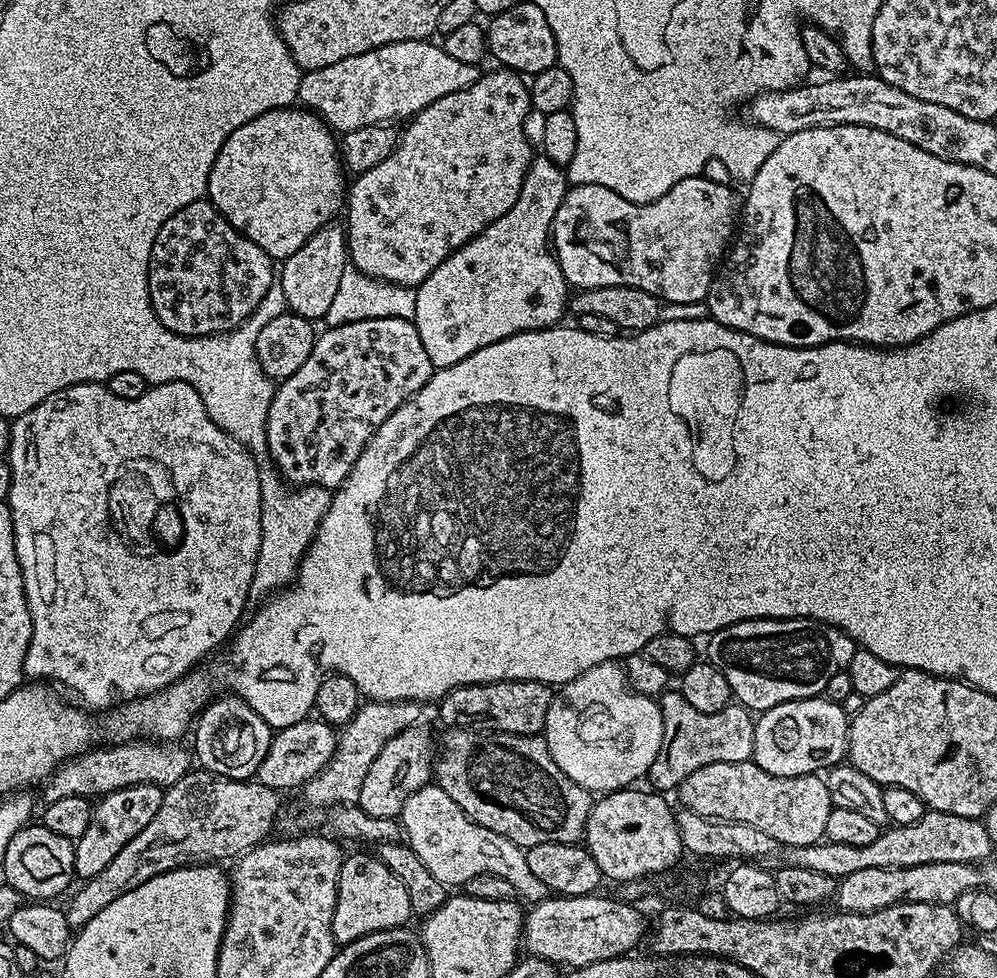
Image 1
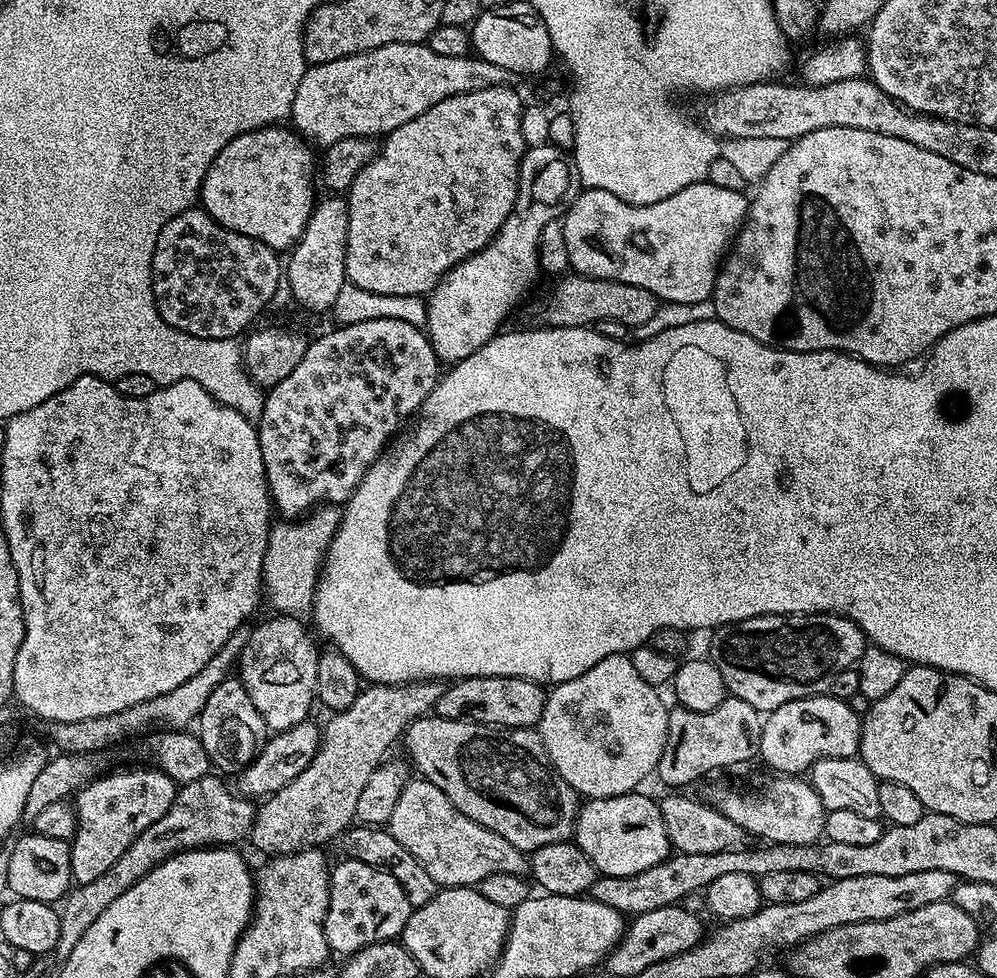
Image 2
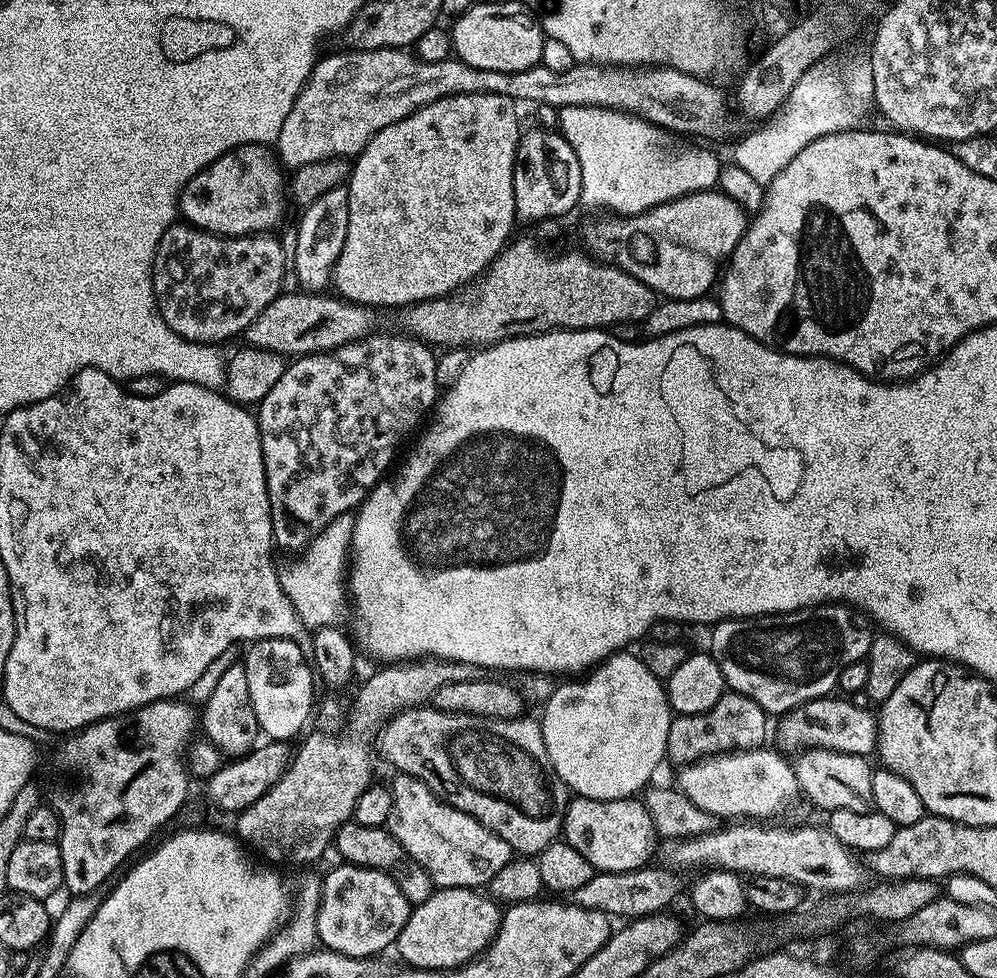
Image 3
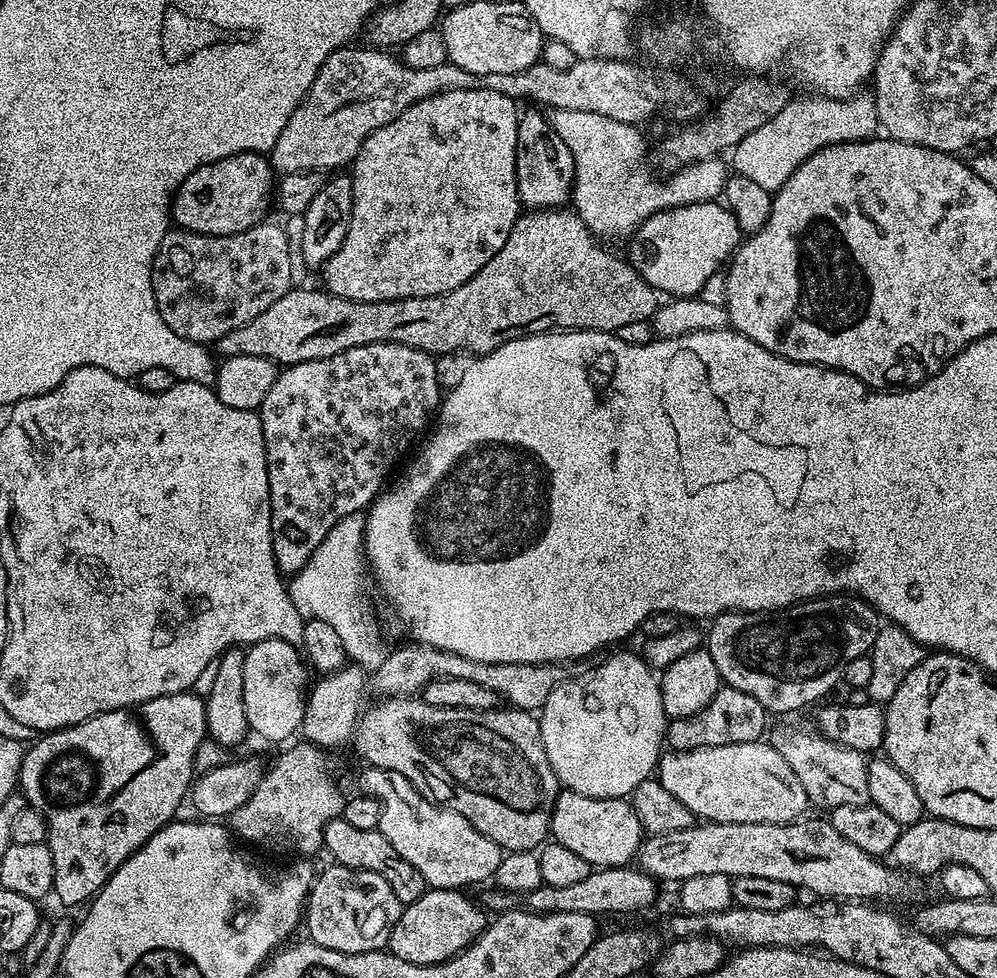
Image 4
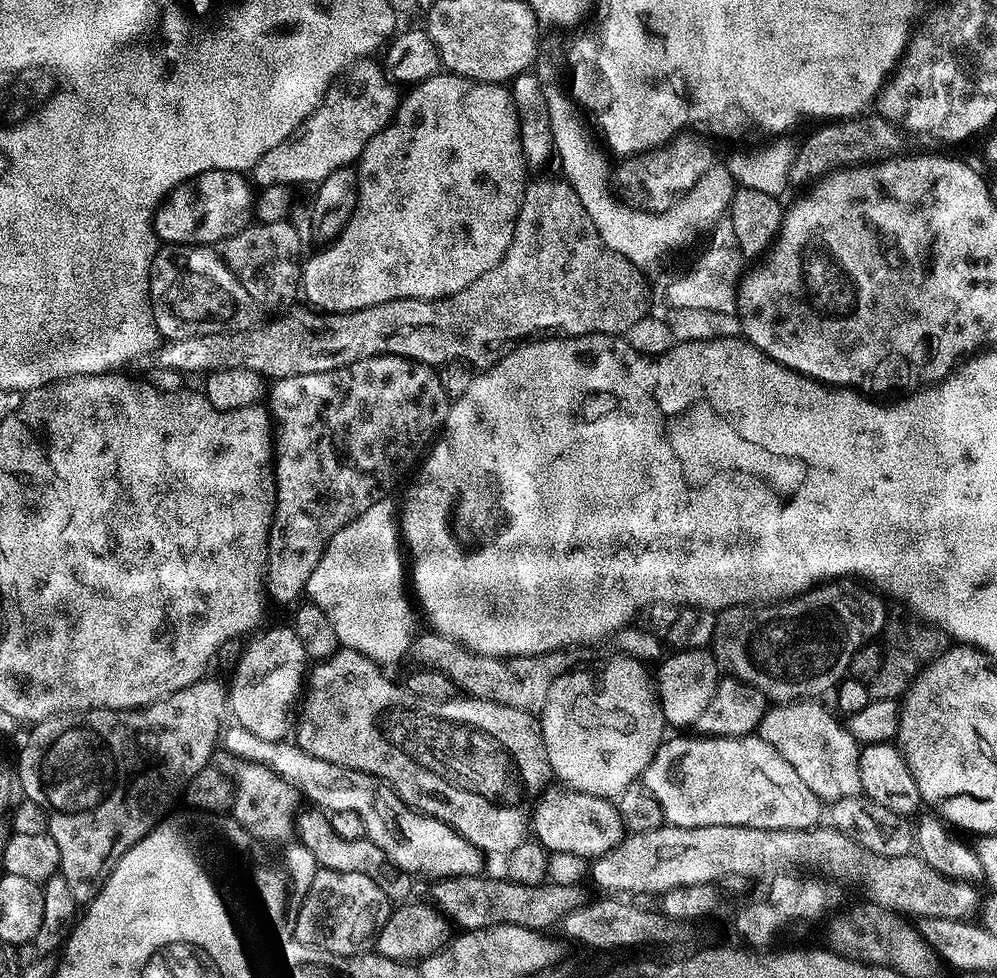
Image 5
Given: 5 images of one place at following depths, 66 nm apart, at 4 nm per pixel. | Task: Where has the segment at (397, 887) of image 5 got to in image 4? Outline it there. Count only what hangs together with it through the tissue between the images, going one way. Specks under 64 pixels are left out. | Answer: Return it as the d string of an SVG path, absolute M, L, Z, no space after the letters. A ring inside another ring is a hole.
M342 818L331 820L324 827L324 848L333 856L331 859L344 868L382 874L382 878L386 878L386 882L390 882L390 890L394 890L394 894L402 906L418 902L418 898L422 898L422 894L427 892L430 887L426 878L422 878L422 870L414 870L414 866L410 866L410 862L406 862L406 858L402 858L402 854L398 854L398 850L394 850L394 846L390 846L390 842L386 842L386 838L376 828L358 830L358 826L350 826L350 822L346 822Z

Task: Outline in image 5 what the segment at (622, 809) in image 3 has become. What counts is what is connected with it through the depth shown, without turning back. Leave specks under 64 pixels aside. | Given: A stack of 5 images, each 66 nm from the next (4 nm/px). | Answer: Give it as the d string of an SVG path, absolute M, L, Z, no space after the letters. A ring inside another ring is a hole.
M571 790L560 791L564 792L556 792L553 796L551 794L545 795L534 810L532 828L535 839L540 845L547 848L549 852L565 852L566 854L595 858L607 855L608 852L614 851L623 843L626 837L624 819L620 816L619 807L609 797Z

